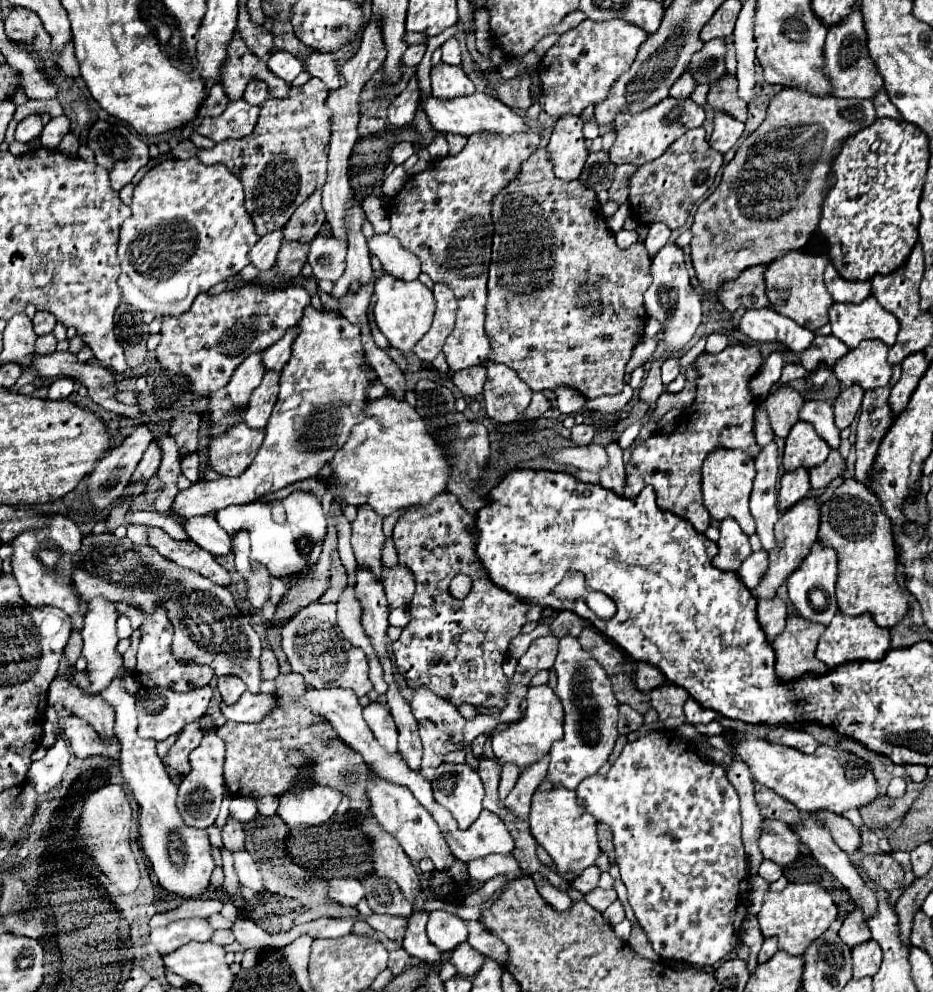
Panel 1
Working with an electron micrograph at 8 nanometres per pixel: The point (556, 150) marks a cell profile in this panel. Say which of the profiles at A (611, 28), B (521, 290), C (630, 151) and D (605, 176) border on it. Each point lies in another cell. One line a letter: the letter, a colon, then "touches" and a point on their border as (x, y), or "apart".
A: touches (568, 114)
B: touches (552, 167)
C: apart
D: touches (583, 165)

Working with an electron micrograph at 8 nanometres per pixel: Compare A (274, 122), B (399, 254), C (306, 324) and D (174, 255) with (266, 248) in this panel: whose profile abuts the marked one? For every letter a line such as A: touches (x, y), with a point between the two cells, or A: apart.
A: touches (271, 231)
B: apart
C: apart
D: touches (250, 249)

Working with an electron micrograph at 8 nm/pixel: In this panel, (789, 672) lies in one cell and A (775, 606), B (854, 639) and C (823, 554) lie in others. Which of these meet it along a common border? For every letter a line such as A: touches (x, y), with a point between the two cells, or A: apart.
A: touches (782, 631)
B: touches (816, 649)
C: touches (809, 620)

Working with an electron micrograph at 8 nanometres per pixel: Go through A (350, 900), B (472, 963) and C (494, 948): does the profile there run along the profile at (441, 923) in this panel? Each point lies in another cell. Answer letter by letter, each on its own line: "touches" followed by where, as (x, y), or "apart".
A: apart
B: touches (457, 945)
C: touches (467, 930)

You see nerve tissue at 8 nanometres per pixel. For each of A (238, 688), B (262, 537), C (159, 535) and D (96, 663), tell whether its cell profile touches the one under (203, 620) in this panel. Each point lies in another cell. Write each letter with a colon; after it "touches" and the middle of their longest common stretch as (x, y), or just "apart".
A: touches (236, 676)
B: apart
C: touches (185, 567)
D: touches (103, 597)

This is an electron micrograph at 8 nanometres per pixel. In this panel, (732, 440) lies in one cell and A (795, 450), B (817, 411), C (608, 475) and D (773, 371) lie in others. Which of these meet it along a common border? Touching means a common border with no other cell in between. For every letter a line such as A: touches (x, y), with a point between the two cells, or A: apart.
A: apart
B: apart
C: touches (625, 479)
D: touches (750, 381)

